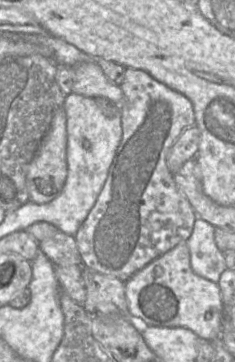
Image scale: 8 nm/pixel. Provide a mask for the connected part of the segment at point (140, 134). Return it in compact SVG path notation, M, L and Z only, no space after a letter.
M131 67L125 68L124 80L121 83L121 89L123 92L122 102L120 104L121 109L121 126L122 126L122 138L118 148L116 150L114 159L108 171L107 179L104 186L98 195L98 198L90 210L87 218L81 224L77 233L75 234L76 244L82 259L82 262L90 269L95 270L99 273L118 278L126 282L130 279L136 272L144 268L150 262L165 254L169 250L173 249L181 242L186 242L190 237L194 223L198 218L193 207L187 198L182 194L178 188L175 180L174 174L169 170L167 165L167 158L176 139L182 134L182 132L192 125L195 124L195 112L192 102L180 92L177 92L165 84L157 81L146 71L141 69L135 69Z

